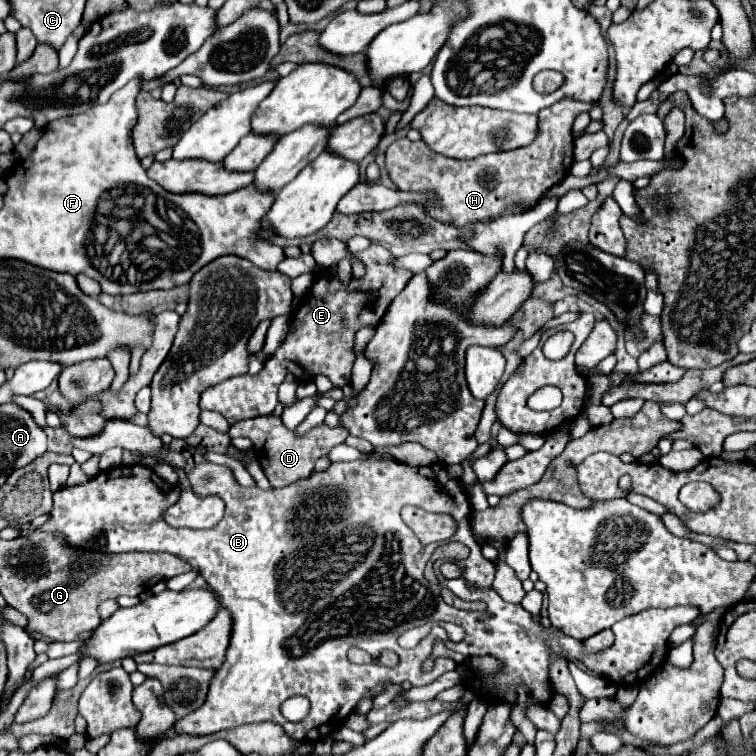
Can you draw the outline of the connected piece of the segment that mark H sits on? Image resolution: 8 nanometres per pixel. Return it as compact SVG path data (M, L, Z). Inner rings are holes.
M562 99L538 113L538 139L514 151L480 155L470 161L458 161L432 151L424 141L396 139L386 151L386 169L400 191L434 189L440 197L440 219L456 227L466 227L476 221L490 221L504 213L508 203L534 203L554 183L560 183L572 165L572 123L580 113L588 113L590 103Z

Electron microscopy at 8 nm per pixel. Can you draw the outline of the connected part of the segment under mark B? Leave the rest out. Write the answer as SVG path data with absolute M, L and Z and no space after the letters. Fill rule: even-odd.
M356 459L356 461L344 461L344 463L330 463L330 467L328 467L326 471L320 471L320 473L314 471L308 479L302 479L300 483L292 483L292 485L288 485L288 487L282 487L282 489L268 489L268 491L262 491L260 487L244 489L242 485L236 483L236 479L234 479L230 467L226 467L226 465L198 463L198 465L192 469L192 475L190 475L192 485L194 485L194 487L208 485L208 489L202 487L200 491L196 489L196 493L198 493L200 497L202 497L202 495L216 495L216 497L224 499L224 503L226 503L226 517L220 521L220 525L216 525L216 527L212 527L212 529L208 529L208 531L192 531L192 529L174 529L174 527L168 527L168 523L162 519L160 513L162 513L166 507L170 507L172 503L176 503L176 499L180 497L180 491L182 491L182 489L180 489L178 483L176 483L176 485L170 485L170 483L166 483L164 479L160 479L160 477L152 471L152 468L141 464L135 464L133 466L118 465L118 467L110 469L110 471L100 471L96 477L92 477L92 479L90 479L88 483L84 483L84 485L78 485L78 487L66 487L66 489L56 491L56 493L54 493L52 517L50 517L48 523L44 523L44 525L38 527L38 529L42 529L42 531L50 531L50 533L56 533L56 531L58 531L58 533L62 533L62 535L66 537L66 543L68 543L68 545L72 545L72 547L82 547L82 549L96 549L96 551L106 551L106 553L126 553L126 551L168 551L168 553L172 553L172 555L176 555L176 557L188 561L192 567L198 567L198 571L202 573L202 577L206 579L206 583L212 587L212 591L220 595L222 607L226 607L226 609L232 611L232 617L234 617L233 629L225 661L222 664L222 667L216 670L214 679L209 687L206 701L202 707L176 722L173 726L176 732L206 735L206 733L216 733L216 731L220 731L220 729L232 729L232 727L236 727L236 725L260 723L260 721L274 721L274 723L280 723L280 725L284 727L284 731L286 731L286 735L288 735L290 739L294 739L294 741L312 741L312 743L314 743L314 741L318 741L318 739L330 735L332 729L334 729L334 727L322 727L322 725L330 723L334 717L340 719L340 721L344 721L344 719L356 709L356 705L358 705L360 699L364 699L364 697L374 697L374 695L384 693L384 687L386 687L388 683L402 685L404 681L410 681L414 687L424 687L424 685L430 685L432 681L436 681L442 673L452 671L452 669L456 667L456 663L454 663L454 659L448 659L448 657L438 657L436 663L434 663L434 669L432 669L430 673L422 673L422 671L420 671L424 659L428 659L428 657L432 655L432 641L426 639L426 641L422 641L420 645L416 645L416 649L402 649L402 647L398 645L398 641L396 641L396 639L400 637L400 633L404 633L404 631L408 631L408 629L412 629L412 627L420 627L420 625L430 623L430 621L432 621L432 623L438 623L438 621L450 621L450 623L456 623L456 625L464 627L466 637L464 637L462 643L446 643L448 649L458 651L458 653L464 653L464 655L470 655L470 657L472 657L472 655L492 655L492 657L496 657L496 659L500 659L500 661L504 663L504 669L502 669L494 679L476 679L476 681L472 681L472 687L474 687L476 691L480 691L480 693L488 693L488 695L492 695L492 697L498 697L500 701L508 701L508 703L512 703L512 723L516 725L518 731L522 731L522 733L526 735L528 743L534 743L536 727L526 719L524 713L526 713L526 707L528 707L530 703L546 703L546 701L550 699L550 695L552 695L552 689L550 689L550 675L548 675L548 673L550 673L550 653L552 653L552 651L554 651L554 653L560 653L560 655L564 655L564 657L572 657L572 659L582 661L586 669L600 673L600 675L606 677L608 681L614 681L614 683L618 683L618 685L620 685L620 683L622 683L622 685L634 685L634 683L640 683L640 681L644 679L644 673L642 673L642 671L648 671L648 675L650 675L650 673L652 673L652 671L666 659L666 653L668 653L668 637L670 637L672 629L676 629L678 625L690 623L692 619L698 617L698 609L696 609L696 607L648 609L648 611L642 611L642 613L636 613L636 615L625 617L619 622L619 626L614 626L615 641L612 647L600 651L598 655L584 655L584 653L582 653L582 643L580 643L580 641L576 641L576 639L572 639L572 637L566 637L562 631L558 631L558 629L554 629L554 627L552 627L552 629L544 629L540 623L536 623L536 621L532 619L532 615L528 615L528 611L526 611L522 605L506 603L506 601L492 589L492 581L494 581L494 575L496 575L496 563L494 563L494 561L488 561L488 559L482 557L482 553L480 553L480 543L474 541L474 537L472 537L472 529L470 529L472 509L470 509L468 493L466 493L466 489L460 485L460 479L452 479L452 477L448 475L448 471L446 471L446 467L444 467L442 463L434 463L434 465L426 465L426 467L410 467L410 465L400 463L400 461L394 461L394 459ZM206 477L210 477L212 483L204 483ZM404 505L416 505L416 507L420 507L420 509L424 509L424 511L432 511L432 513L446 511L446 513L450 513L454 519L458 519L460 529L458 529L458 533L456 533L452 539L464 543L464 545L470 549L468 559L462 559L462 561L460 561L460 565L462 565L466 571L464 571L464 577L462 577L462 579L456 579L456 581L438 579L438 583L456 583L456 595L458 595L460 599L480 599L480 601L488 603L488 609L486 609L486 611L482 611L482 613L478 613L478 611L458 611L458 609L446 605L446 603L442 601L442 597L440 597L440 585L438 585L438 583L432 585L432 583L428 583L428 581L424 579L424 575L422 575L422 573L424 573L424 565L426 565L426 561L430 559L430 555L434 553L436 543L434 543L434 545L422 545L422 543L416 539L414 531L412 531L412 529L402 521L402 517L400 517L400 511L402 511ZM364 639L378 641L378 643L382 643L384 647L388 647L388 643L392 643L392 651L400 655L400 663L398 663L398 667L388 669L388 667L382 667L382 665L378 663L378 659L382 657L384 651L382 651L377 658L373 658L370 655L370 659L372 659L370 663L352 663L352 661L348 659L348 649L354 647L354 643L360 643L360 641L364 641ZM294 695L302 695L302 697L306 697L306 699L310 701L310 711L308 711L306 719L302 719L302 721L298 721L298 723L292 723L292 721L284 719L284 715L280 713L280 705L282 705L288 697L294 697Z

